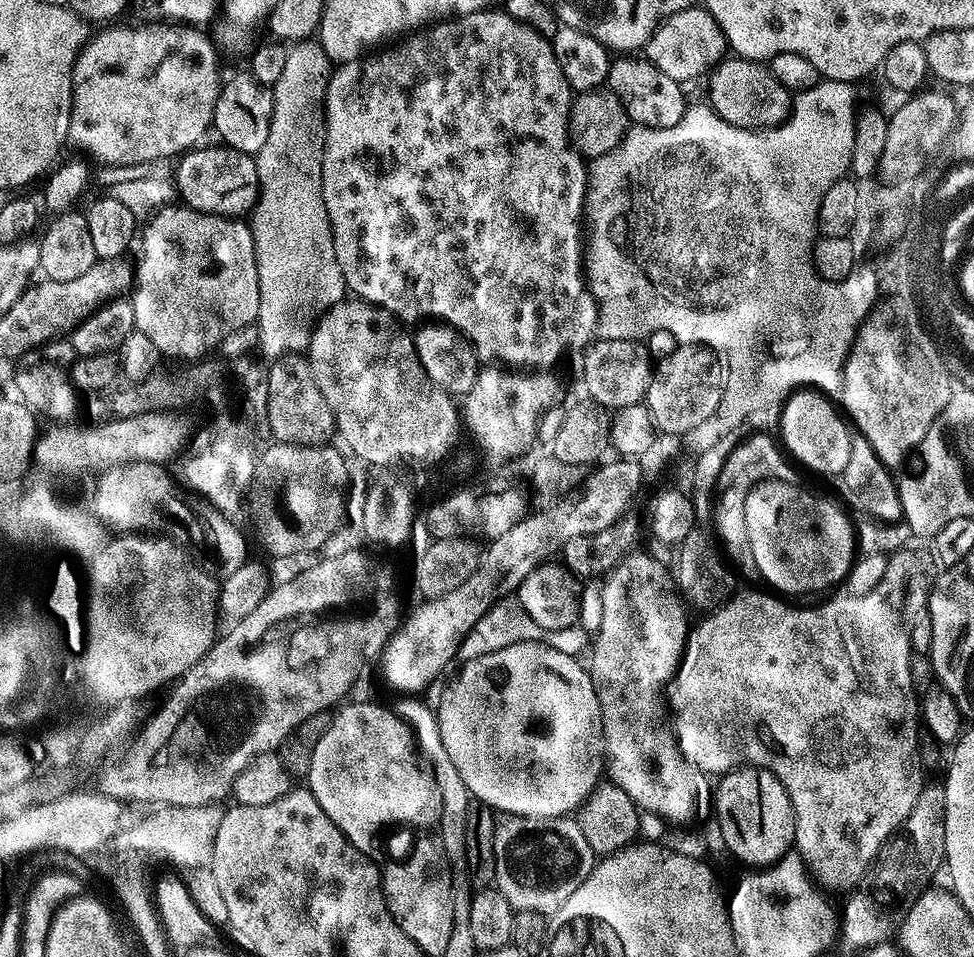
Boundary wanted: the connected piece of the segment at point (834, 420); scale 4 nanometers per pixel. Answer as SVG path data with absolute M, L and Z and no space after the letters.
M816 390L793 391L782 404L784 413L780 416L779 439L793 461L801 460L810 471L825 472L826 475L832 476L835 472L836 475L843 473L846 462L850 459L852 432L845 417L841 415L838 408L836 413L835 406L827 399L831 400L827 395Z

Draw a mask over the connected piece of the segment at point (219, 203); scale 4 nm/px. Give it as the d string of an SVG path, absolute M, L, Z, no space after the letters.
M227 146L204 147L193 147L179 157L174 188L178 196L184 199L181 201L189 208L212 212L216 216L240 218L251 213L260 192L255 159L247 152Z

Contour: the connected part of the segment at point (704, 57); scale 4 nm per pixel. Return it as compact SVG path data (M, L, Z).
M693 6L686 10L678 10L678 14L667 16L652 32L652 37L644 43L643 55L662 74L670 74L670 78L687 82L695 76L703 77L713 66L726 56L724 35L714 18L703 6Z

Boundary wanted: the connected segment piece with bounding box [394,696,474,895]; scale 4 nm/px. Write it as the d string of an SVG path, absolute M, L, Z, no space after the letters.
M404 696L394 705L394 712L408 728L412 731L413 740L417 745L417 751L421 759L429 766L430 775L435 782L438 811L436 826L439 826L437 833L440 847L447 859L451 870L451 894L456 892L456 876L464 876L464 892L474 892L471 882L469 882L469 870L466 866L466 819L469 809L469 802L472 799L468 787L462 782L461 775L454 767L454 762L450 760L450 754L442 744L441 732L438 730L435 711L422 702L417 697Z

